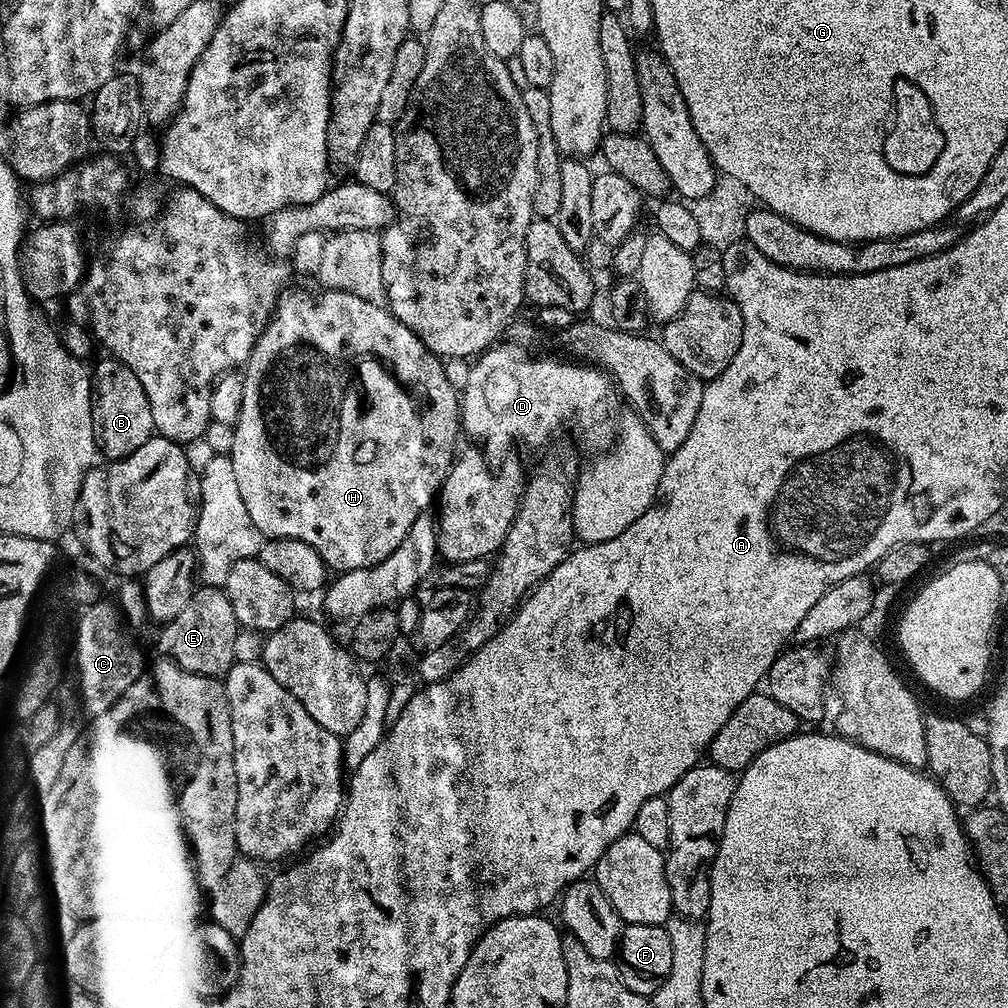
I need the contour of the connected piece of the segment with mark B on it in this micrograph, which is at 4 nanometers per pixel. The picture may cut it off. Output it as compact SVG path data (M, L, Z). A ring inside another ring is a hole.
M111 358L90 372L92 378L92 429L101 457L120 460L134 454L154 434L154 414L150 414L150 398L142 390L142 382L122 362Z

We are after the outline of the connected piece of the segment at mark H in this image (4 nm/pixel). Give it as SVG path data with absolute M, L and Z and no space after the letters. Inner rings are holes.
M325 288L318 291L317 296L312 292L292 291L285 291L284 295L280 297L279 302L276 304L276 309L273 310L272 316L268 319L268 325L262 330L262 334L250 354L248 363L242 369L244 377L242 410L240 411L240 417L231 429L231 432L233 432L230 455L232 457L232 465L234 466L234 482L238 486L238 494L242 494L242 503L245 504L246 511L250 513L250 522L254 522L254 526L258 526L258 530L262 530L262 534L266 538L273 540L278 538L298 538L298 542L306 542L310 546L314 546L314 550L318 550L318 554L322 554L322 558L329 569L335 570L337 573L362 570L382 562L382 558L390 558L390 554L394 554L394 550L398 550L398 545L402 543L402 538L406 538L410 526L414 526L414 518L418 518L418 514L429 511L433 507L439 490L444 485L446 474L452 468L454 457L458 452L458 447L456 448L456 435L459 437L462 432L460 422L461 397L458 395L457 385L456 388L452 385L452 380L448 377L447 370L440 365L443 364L441 357L435 356L411 330L406 326L402 326L402 322L398 322L398 318L394 318L383 303L375 304L374 302L368 302L363 298L358 298L355 294L343 293L342 290L338 289Z

